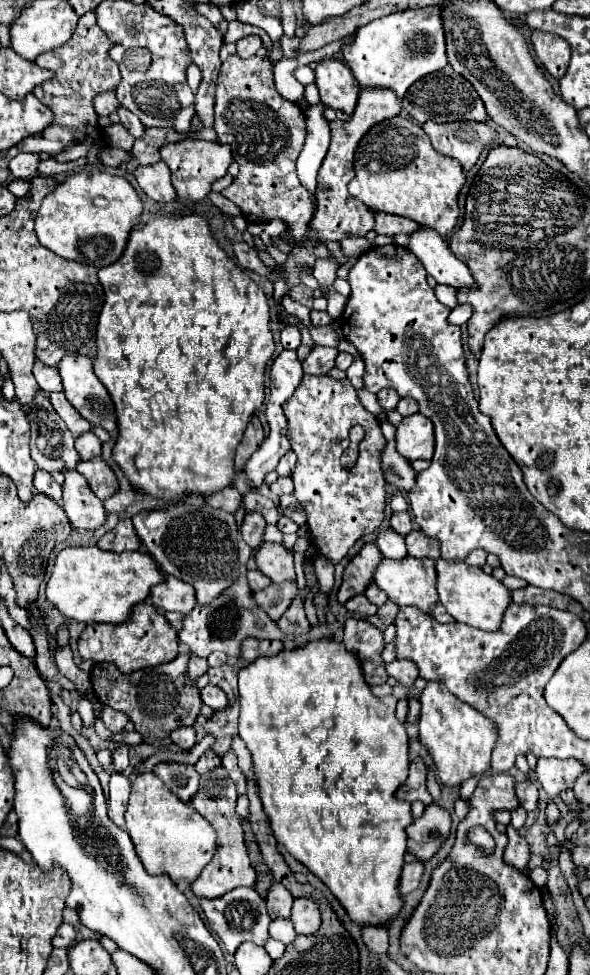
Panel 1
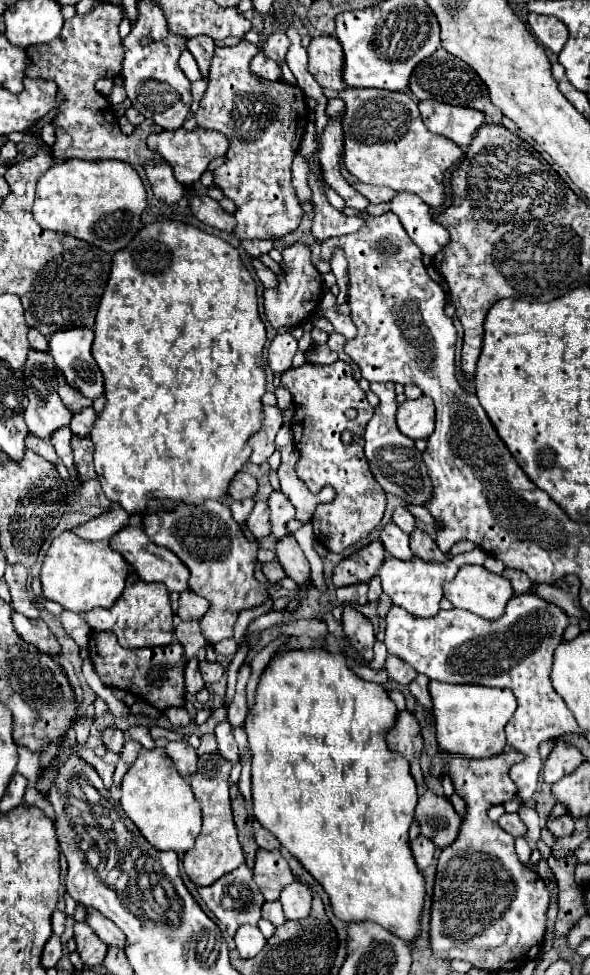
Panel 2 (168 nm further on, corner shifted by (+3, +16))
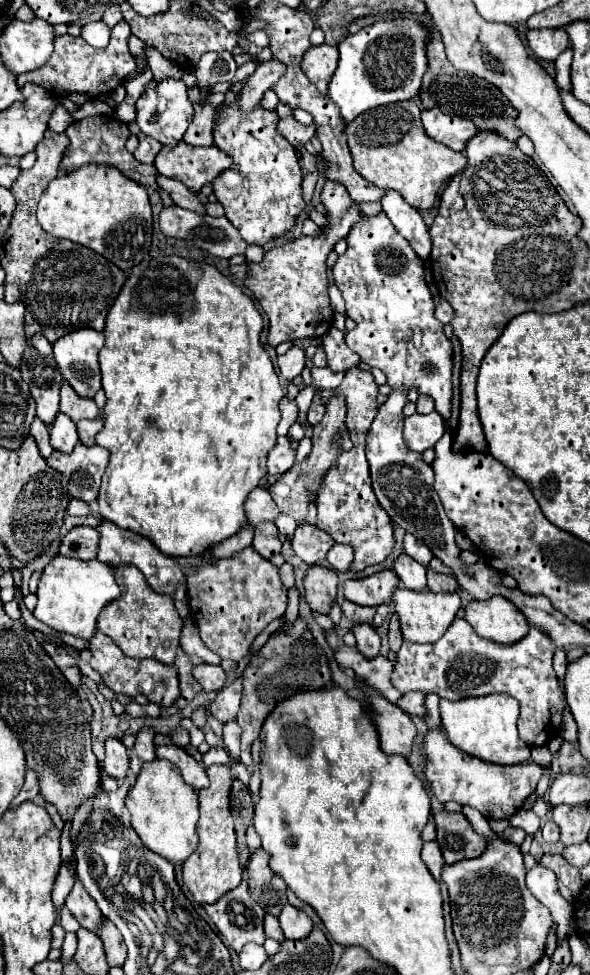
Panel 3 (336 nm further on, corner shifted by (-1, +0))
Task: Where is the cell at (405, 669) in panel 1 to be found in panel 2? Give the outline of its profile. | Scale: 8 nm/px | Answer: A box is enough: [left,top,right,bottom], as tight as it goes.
[385,654,417,686]

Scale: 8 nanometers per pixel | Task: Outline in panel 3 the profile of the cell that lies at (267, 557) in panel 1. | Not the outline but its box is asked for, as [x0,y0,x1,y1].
[305,566,337,614]

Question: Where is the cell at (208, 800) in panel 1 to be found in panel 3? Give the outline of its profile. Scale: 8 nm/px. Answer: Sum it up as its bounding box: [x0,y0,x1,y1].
[183,764,243,904]

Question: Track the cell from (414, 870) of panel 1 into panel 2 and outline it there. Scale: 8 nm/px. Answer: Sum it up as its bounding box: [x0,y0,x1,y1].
[411,836,435,872]

